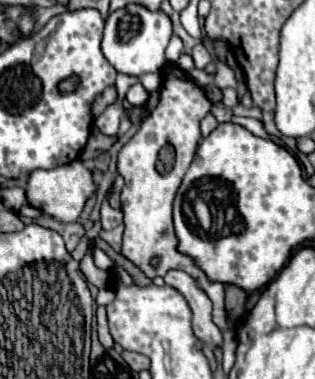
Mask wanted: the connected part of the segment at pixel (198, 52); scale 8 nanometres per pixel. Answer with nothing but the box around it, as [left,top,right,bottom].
[191,43,211,69]

